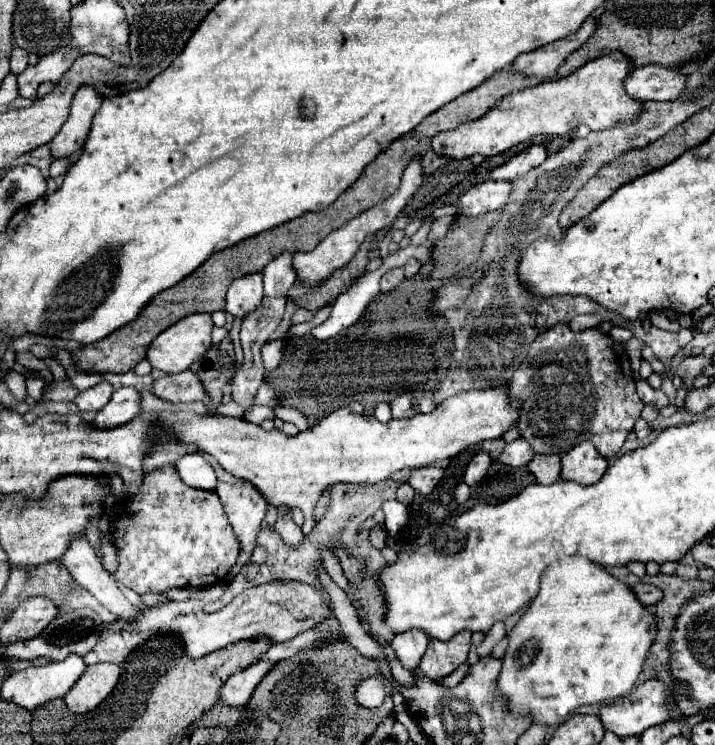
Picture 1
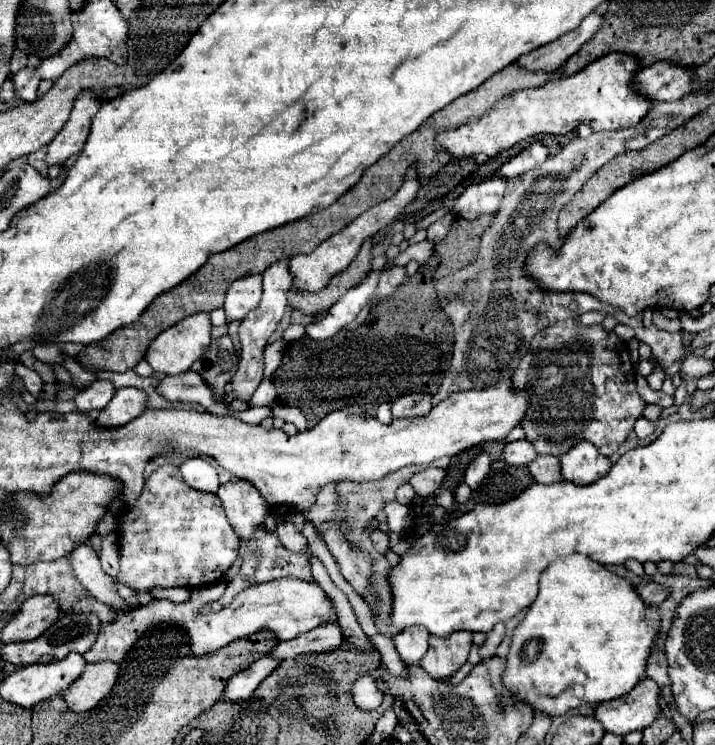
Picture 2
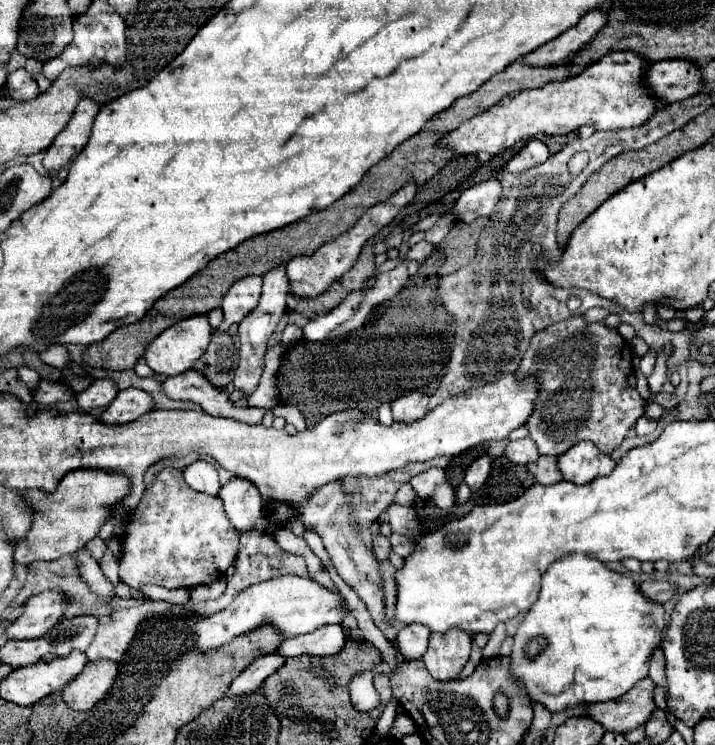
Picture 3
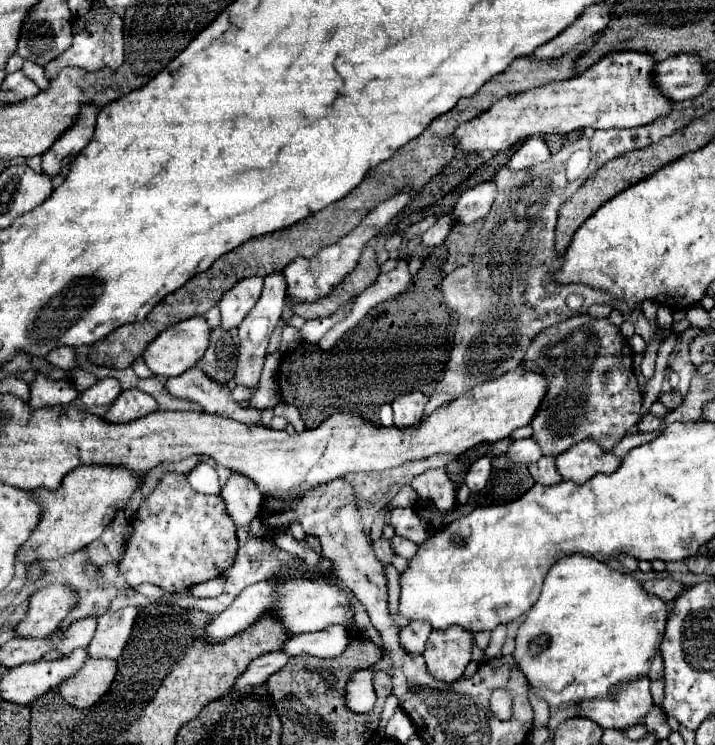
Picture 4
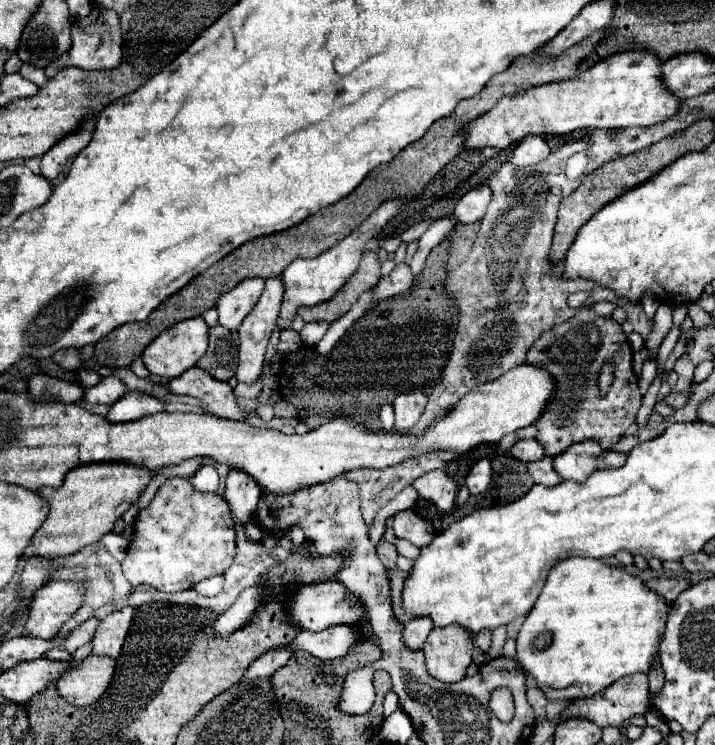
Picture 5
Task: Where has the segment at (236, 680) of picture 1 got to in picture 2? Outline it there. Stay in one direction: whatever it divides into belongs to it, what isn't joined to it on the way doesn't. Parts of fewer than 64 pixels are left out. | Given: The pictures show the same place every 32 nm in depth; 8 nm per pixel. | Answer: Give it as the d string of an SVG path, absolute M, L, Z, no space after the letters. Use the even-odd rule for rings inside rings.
M260 658L256 660L252 666L248 666L246 670L238 672L236 676L232 676L224 688L222 698L228 702L246 702L250 700L250 696L254 694L256 686L278 666L280 662L272 660L272 658Z

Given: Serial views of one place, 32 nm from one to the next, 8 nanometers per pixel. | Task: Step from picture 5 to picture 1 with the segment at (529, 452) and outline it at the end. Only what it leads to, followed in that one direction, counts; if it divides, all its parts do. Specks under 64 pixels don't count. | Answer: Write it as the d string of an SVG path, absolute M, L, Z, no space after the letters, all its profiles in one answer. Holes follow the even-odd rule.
M514 440L514 442L506 444L504 452L500 454L500 462L510 468L522 468L532 460L532 456L534 456L534 450L528 442Z

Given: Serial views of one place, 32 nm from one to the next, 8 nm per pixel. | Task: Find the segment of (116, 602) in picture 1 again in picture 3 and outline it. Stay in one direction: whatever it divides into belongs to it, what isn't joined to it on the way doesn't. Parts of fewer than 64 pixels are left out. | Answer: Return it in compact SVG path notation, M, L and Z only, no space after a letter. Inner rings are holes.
M80 548L76 552L76 566L78 566L78 574L82 578L82 582L94 592L100 594L104 598L116 598L114 596L114 584L104 576L100 562L96 558L92 558L92 554L88 552L88 548Z

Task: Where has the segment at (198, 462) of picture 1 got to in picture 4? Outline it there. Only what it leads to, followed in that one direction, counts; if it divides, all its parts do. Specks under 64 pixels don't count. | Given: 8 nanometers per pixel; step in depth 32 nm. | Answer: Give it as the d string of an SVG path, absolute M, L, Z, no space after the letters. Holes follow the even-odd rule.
M200 462L186 475L186 479L196 492L211 495L220 494L218 472L210 464Z

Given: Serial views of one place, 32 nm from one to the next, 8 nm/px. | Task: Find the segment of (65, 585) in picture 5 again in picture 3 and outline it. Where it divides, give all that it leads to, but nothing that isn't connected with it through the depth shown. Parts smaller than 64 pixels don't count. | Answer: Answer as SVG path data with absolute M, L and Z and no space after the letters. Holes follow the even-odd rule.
M46 590L28 598L24 614L4 630L8 640L32 640L44 636L64 618L64 602L66 596L58 590Z

